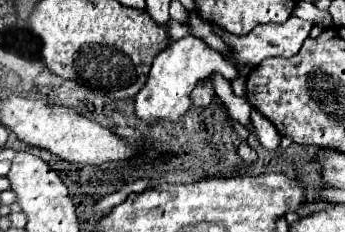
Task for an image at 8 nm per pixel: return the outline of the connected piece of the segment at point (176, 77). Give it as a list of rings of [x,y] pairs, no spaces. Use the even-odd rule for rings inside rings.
[[[184,37],[172,43],[172,47],[164,49],[154,57],[152,69],[150,69],[150,79],[146,81],[144,89],[134,97],[134,115],[146,123],[154,123],[158,119],[162,121],[172,121],[176,123],[182,115],[188,113],[192,107],[190,103],[190,93],[196,87],[200,79],[210,77],[210,73],[222,73],[228,81],[234,81],[240,77],[240,71],[220,59],[220,53],[210,49],[202,39],[198,37]]]

